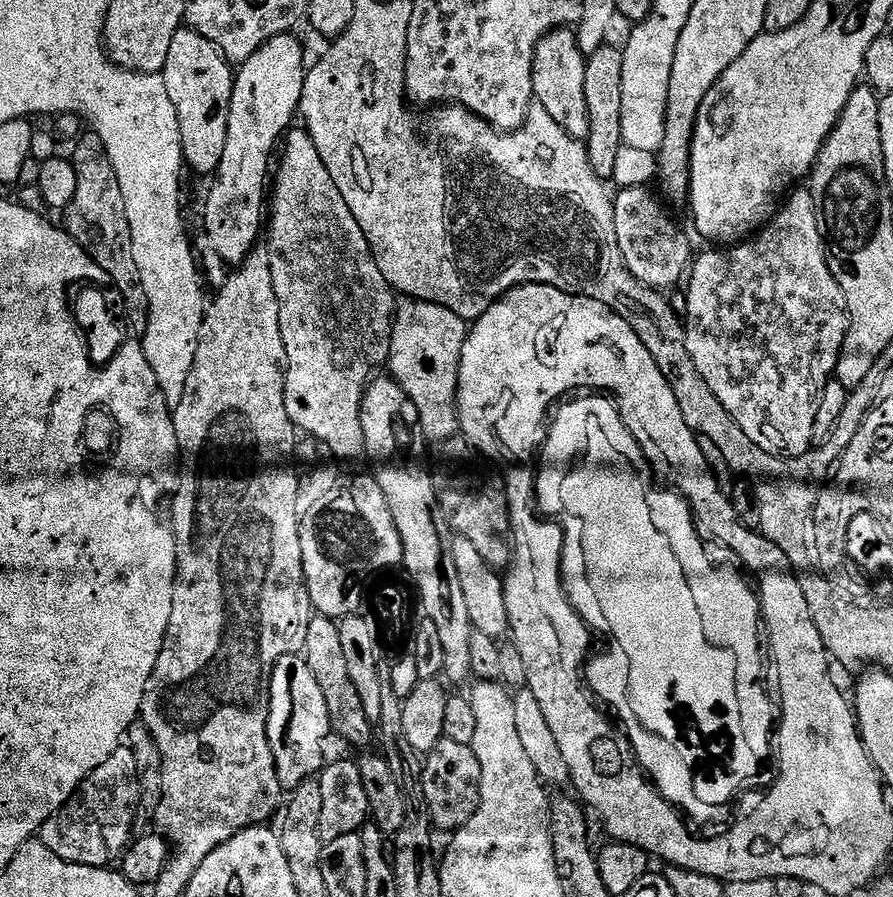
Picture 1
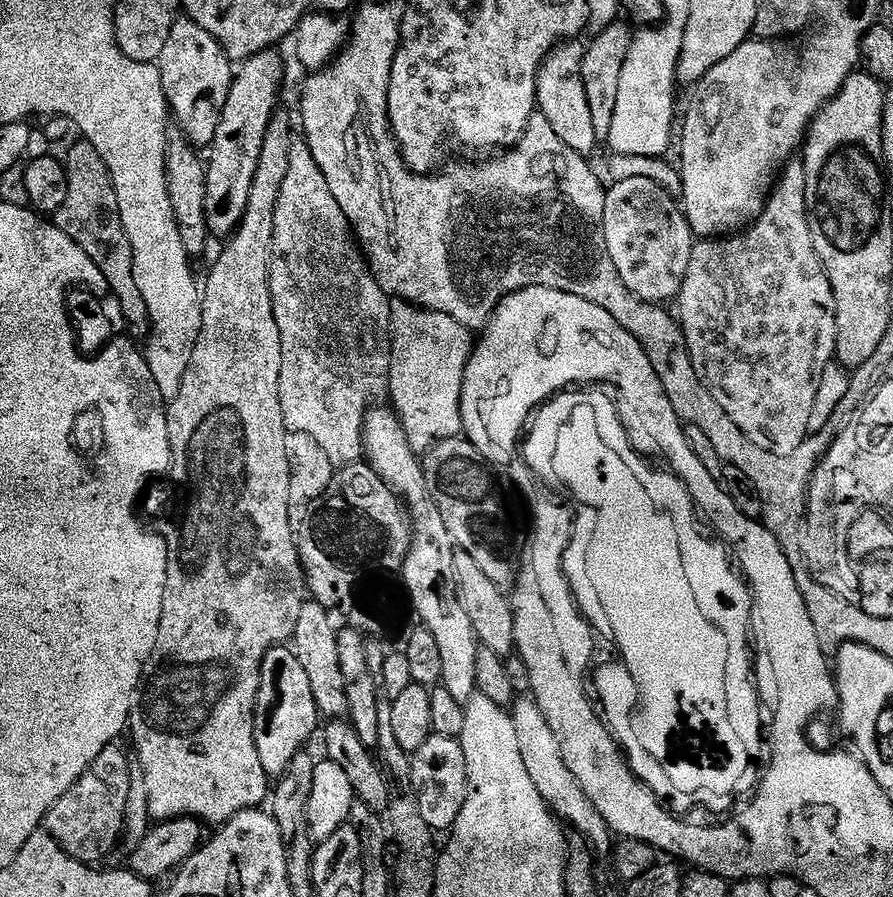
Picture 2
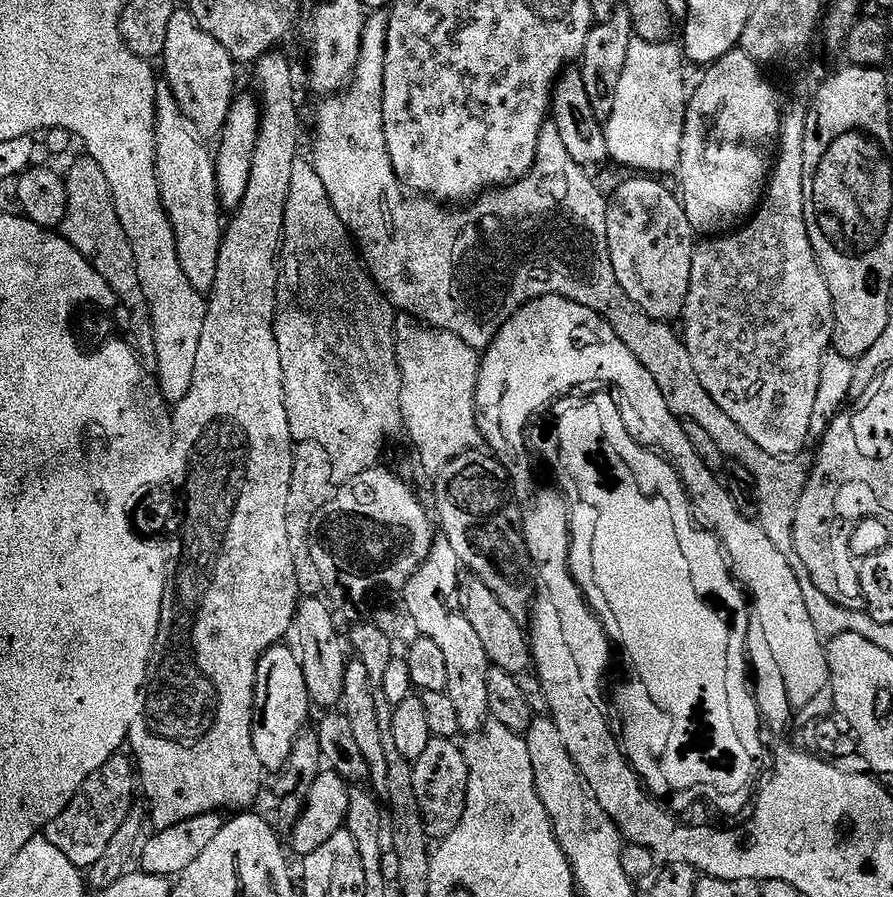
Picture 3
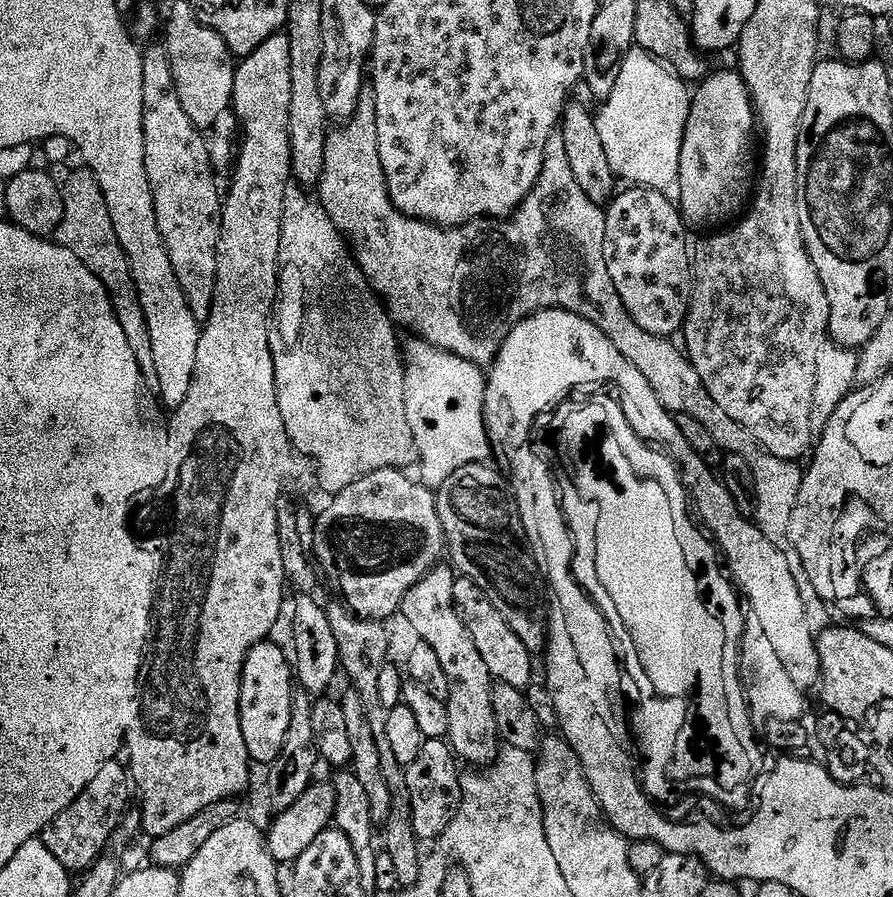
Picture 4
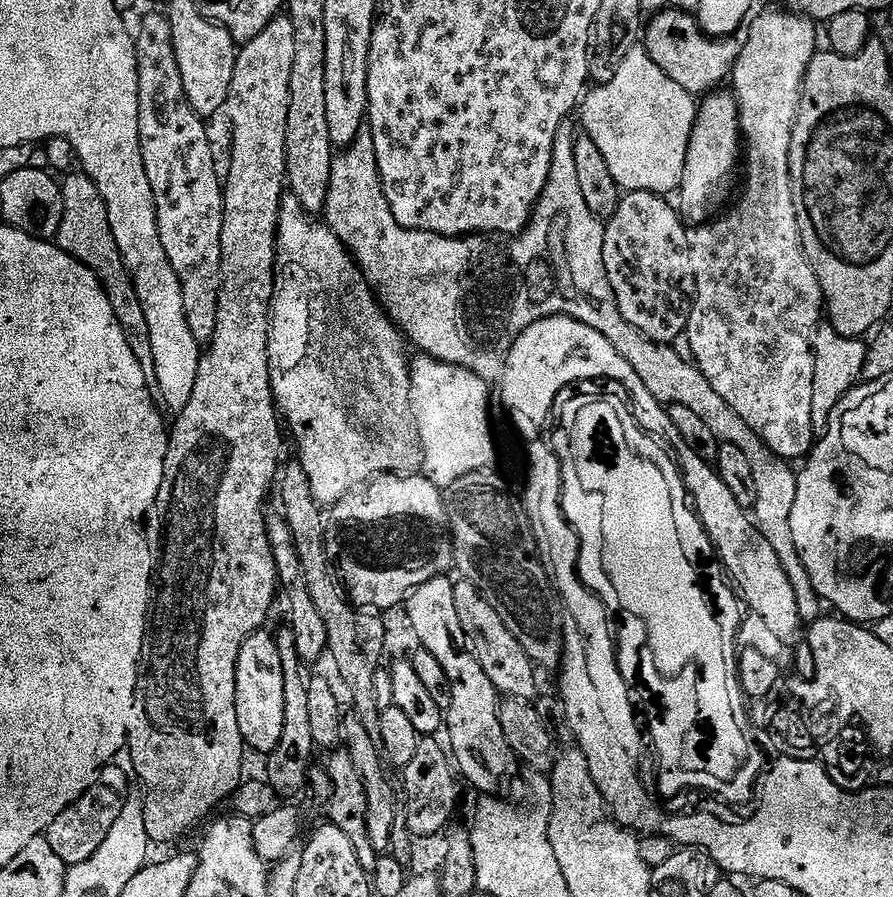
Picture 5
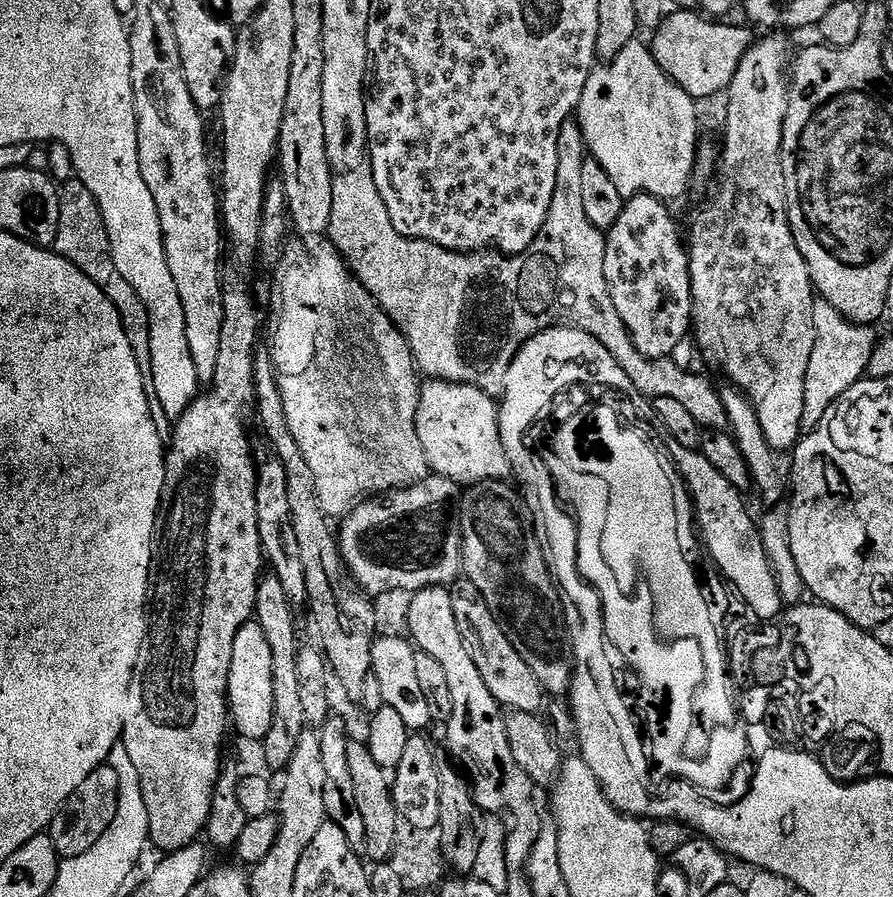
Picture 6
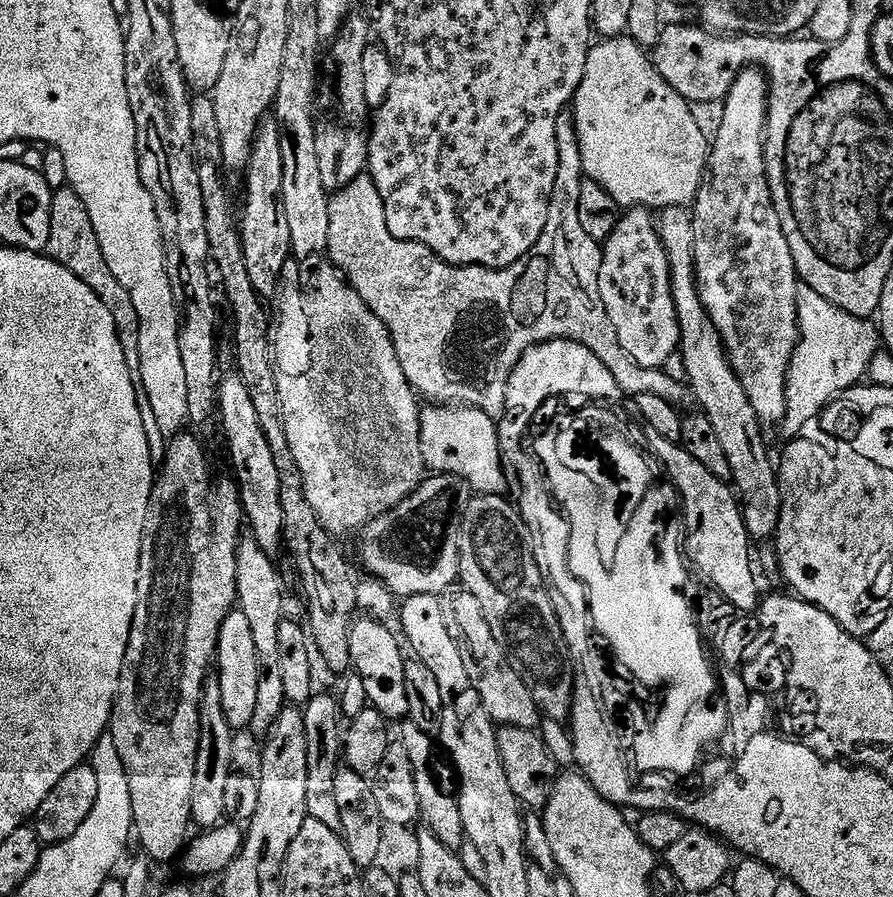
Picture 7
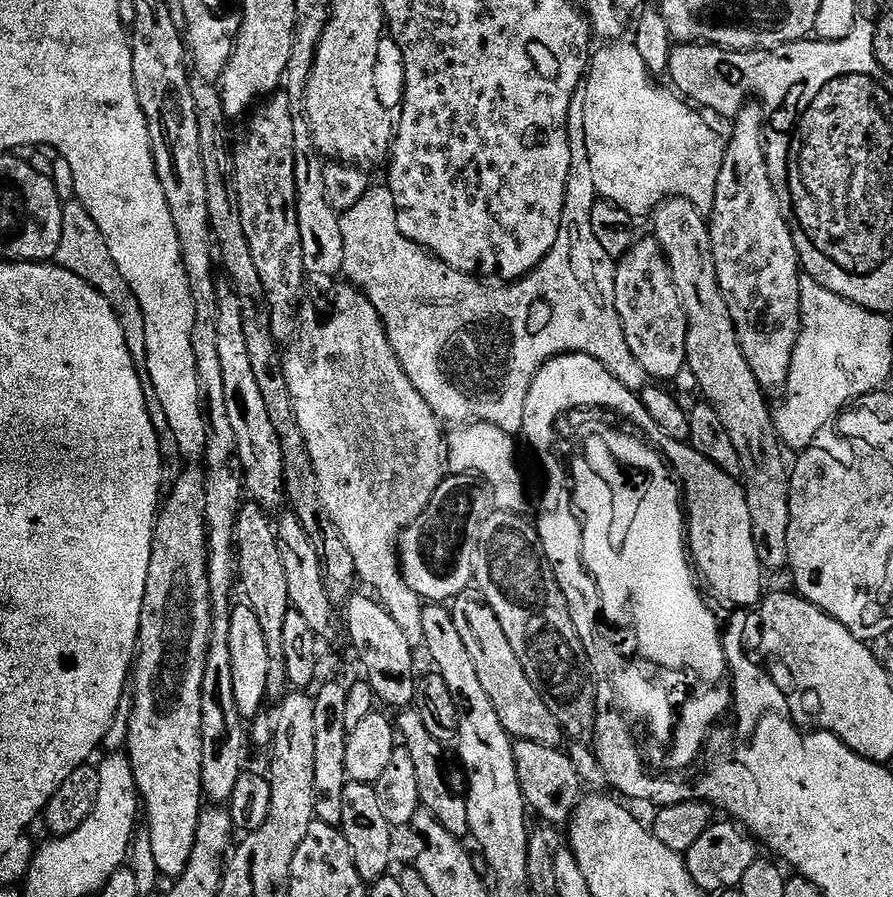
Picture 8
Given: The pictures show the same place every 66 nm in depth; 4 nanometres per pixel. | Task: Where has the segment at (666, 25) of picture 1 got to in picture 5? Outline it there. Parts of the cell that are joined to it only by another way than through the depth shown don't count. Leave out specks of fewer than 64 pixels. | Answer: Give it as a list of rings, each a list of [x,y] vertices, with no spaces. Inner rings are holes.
[[[637,46],[622,61],[622,66],[618,66],[618,74],[614,74],[610,82],[593,87],[583,97],[578,117],[580,116],[583,135],[588,136],[594,146],[598,146],[598,150],[602,150],[602,158],[606,158],[606,166],[610,166],[610,174],[614,174],[614,182],[620,189],[625,193],[669,194],[668,192],[675,193],[684,180],[686,154],[696,121],[697,107],[693,93],[682,90],[682,86],[671,80],[643,47]]]

